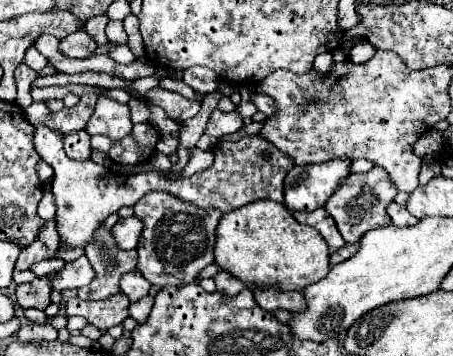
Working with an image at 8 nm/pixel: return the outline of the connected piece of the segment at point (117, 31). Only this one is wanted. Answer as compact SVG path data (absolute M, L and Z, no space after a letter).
M108 21L106 25L106 33L110 41L128 41L128 35L122 27L122 21Z

